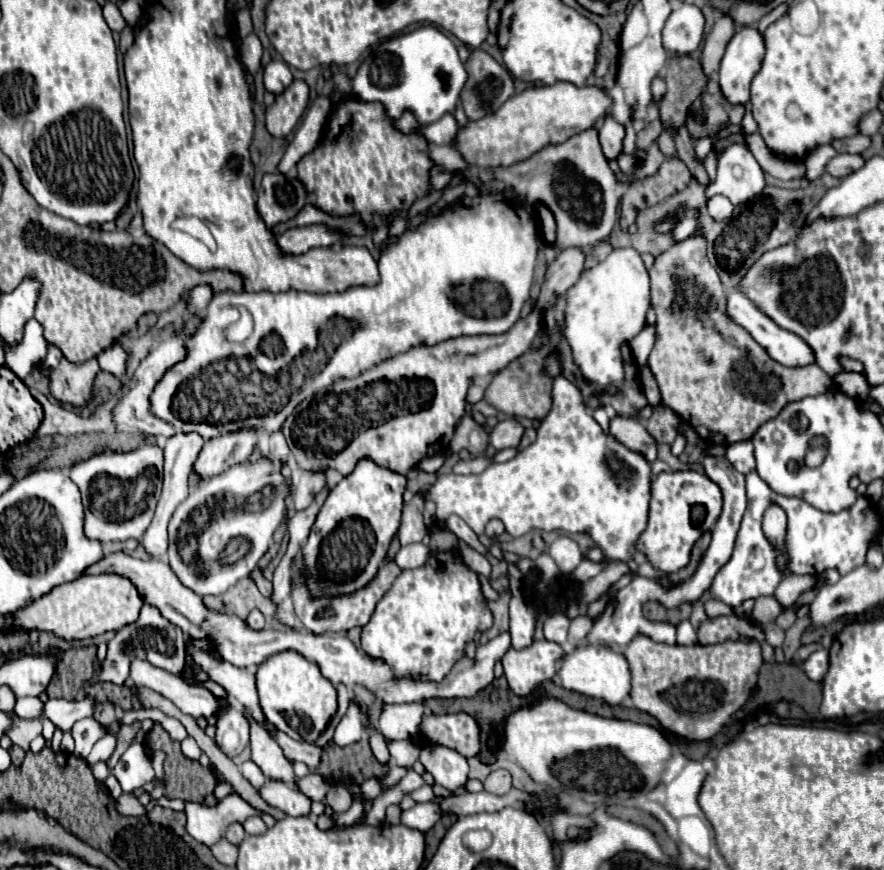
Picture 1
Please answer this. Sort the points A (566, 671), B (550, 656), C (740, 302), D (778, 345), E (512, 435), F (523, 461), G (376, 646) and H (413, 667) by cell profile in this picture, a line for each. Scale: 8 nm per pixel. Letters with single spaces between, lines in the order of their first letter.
A
B
C D
E
F
G H

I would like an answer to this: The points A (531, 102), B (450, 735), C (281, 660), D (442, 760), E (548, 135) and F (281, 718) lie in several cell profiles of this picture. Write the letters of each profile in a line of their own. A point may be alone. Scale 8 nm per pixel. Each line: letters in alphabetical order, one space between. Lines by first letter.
A E
B
C F
D

